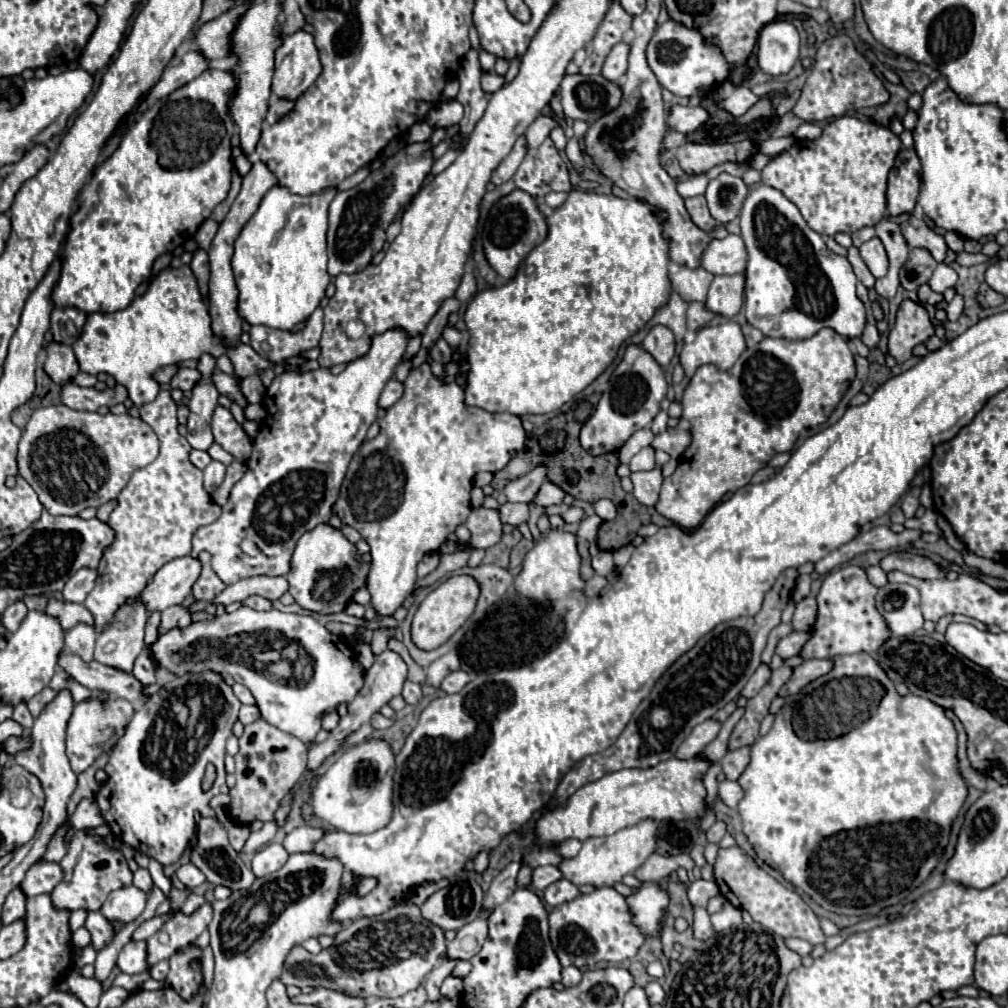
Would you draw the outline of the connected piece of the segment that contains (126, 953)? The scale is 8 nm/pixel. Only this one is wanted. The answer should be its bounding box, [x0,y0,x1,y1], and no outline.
[118,941,148,975]

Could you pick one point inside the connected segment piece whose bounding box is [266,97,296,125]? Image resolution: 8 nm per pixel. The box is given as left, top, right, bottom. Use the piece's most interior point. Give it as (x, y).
(279, 107)

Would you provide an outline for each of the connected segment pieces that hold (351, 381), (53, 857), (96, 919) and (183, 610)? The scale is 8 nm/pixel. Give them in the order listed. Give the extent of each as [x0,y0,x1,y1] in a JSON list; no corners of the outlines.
[[192,329,408,585],[42,827,68,863],[84,911,114,951],[160,605,190,633]]

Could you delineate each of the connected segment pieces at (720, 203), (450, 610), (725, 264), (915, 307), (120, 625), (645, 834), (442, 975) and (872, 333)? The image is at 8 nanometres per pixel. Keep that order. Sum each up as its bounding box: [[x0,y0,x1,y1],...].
[[706,173,750,225],[412,575,480,651],[702,235,748,275],[888,299,934,363],[94,595,148,671],[558,819,658,887],[422,957,458,1001],[862,323,880,349]]

